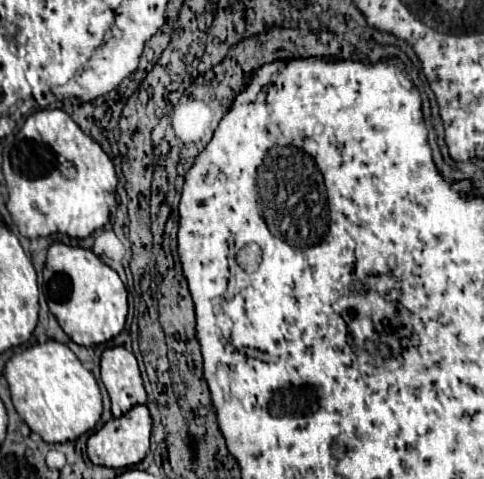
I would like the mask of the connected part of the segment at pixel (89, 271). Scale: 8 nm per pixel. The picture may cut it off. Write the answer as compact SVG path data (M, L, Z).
M53 243L47 251L43 269L43 293L51 313L71 341L83 347L93 347L115 339L127 317L127 291L119 275L105 265L93 251Z

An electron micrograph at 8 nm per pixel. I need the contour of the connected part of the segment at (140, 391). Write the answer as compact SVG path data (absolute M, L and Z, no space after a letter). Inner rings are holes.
M109 347L101 355L101 381L111 397L113 417L147 401L137 359L125 347Z

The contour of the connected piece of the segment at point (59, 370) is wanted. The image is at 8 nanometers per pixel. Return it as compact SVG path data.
M49 339L43 345L33 345L13 355L5 365L5 377L17 413L45 443L75 441L101 419L103 397L99 385L93 373L87 371L63 343Z

